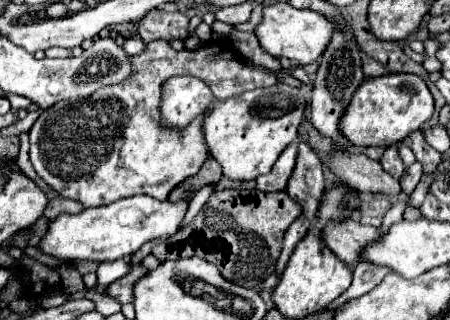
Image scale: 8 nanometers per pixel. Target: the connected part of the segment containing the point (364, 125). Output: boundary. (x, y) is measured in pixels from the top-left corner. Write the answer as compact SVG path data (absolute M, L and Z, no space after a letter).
M384 74L378 78L366 78L352 94L342 120L338 124L342 136L358 148L380 146L388 148L402 142L410 132L424 126L434 114L434 98L420 76L414 74Z

